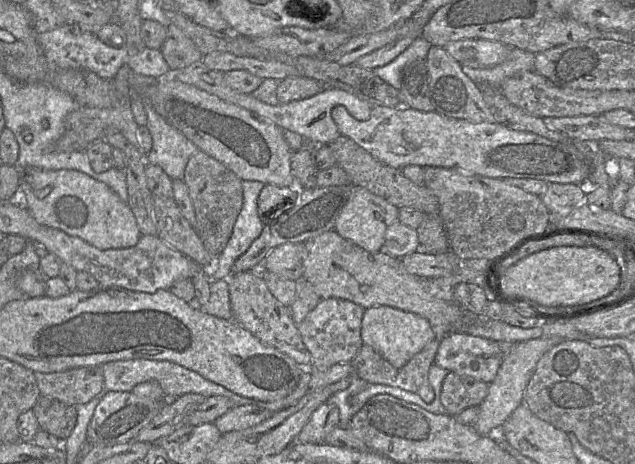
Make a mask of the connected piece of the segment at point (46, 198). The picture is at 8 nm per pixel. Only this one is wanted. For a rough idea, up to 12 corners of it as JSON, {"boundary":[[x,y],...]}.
{"boundary":[[27,168],[16,199],[99,250],[142,235],[128,203],[78,170]]}

